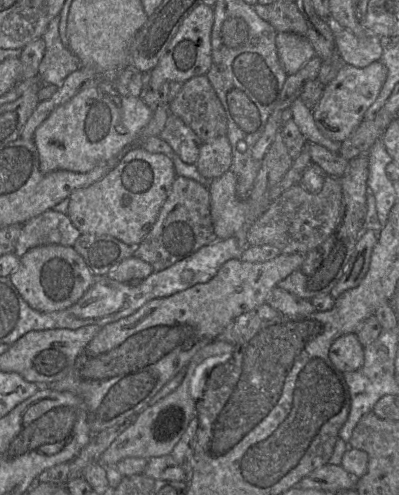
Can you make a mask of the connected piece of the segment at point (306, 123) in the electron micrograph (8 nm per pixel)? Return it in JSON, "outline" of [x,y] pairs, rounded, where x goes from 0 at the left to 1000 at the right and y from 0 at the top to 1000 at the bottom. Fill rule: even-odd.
{"outline":[[[754,200],[734,204],[722,220],[729,226],[732,242],[772,289],[805,293],[837,309],[850,307],[855,287],[835,285],[810,273],[789,251],[784,226],[764,214]]]}

